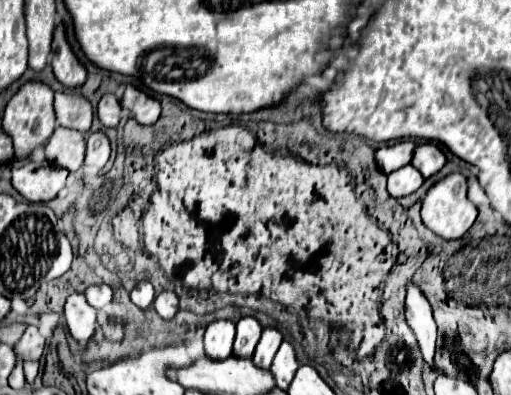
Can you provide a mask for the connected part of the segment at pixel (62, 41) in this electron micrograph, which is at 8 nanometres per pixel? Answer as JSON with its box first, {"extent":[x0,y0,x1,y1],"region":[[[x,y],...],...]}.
{"extent":[52,25,86,89],"region":[[[58,25],[54,29],[54,41],[52,41],[52,67],[56,79],[74,89],[80,87],[86,81],[86,67],[84,63],[74,55],[68,39],[66,39],[66,27]]]}

